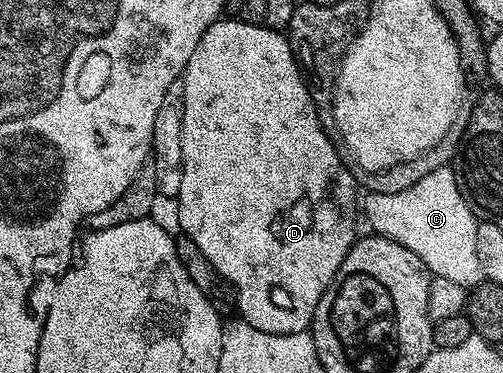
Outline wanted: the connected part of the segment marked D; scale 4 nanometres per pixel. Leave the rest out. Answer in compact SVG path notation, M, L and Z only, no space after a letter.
M224 16L198 40L198 48L186 64L182 75L184 80L184 111L182 112L182 188L178 195L178 220L183 234L190 236L198 249L206 255L206 260L214 264L214 268L234 291L234 306L239 317L249 322L254 328L271 334L303 334L311 327L314 308L318 308L318 300L326 292L326 288L334 280L338 268L342 268L342 260L350 252L352 243L358 237L356 231L356 214L358 218L358 183L344 161L337 143L329 138L322 125L321 112L312 103L308 84L287 37L281 31L272 29L267 24L255 26L241 22L239 17Z

